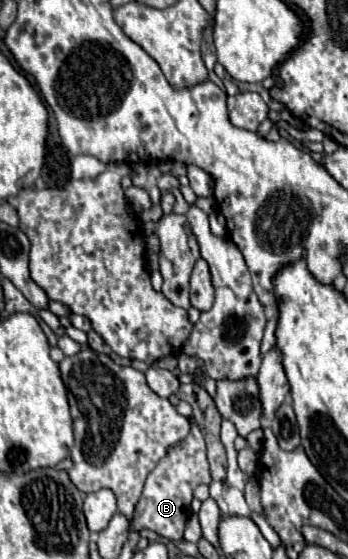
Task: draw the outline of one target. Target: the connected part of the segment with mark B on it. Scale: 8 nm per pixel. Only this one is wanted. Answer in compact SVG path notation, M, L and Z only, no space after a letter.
M197 425L191 427L189 435L185 441L179 441L169 449L165 459L161 459L155 469L147 475L143 495L135 507L133 519L131 519L131 529L141 531L141 529L151 529L159 533L161 537L167 537L171 541L181 541L183 539L183 527L189 517L189 505L193 499L193 489L201 483L209 485L211 473L209 473L209 463L205 455L205 439L199 431Z

